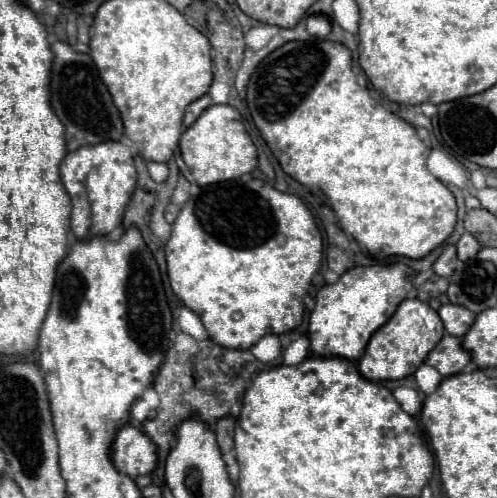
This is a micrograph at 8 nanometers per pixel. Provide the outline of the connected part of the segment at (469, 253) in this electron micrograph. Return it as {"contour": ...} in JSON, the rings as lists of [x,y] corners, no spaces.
{"contour":[[[465,232],[461,238],[459,238],[459,242],[457,242],[457,256],[459,256],[459,260],[469,260],[469,258],[473,258],[477,252],[481,250],[481,246],[479,246],[479,242],[469,234],[469,232]]]}

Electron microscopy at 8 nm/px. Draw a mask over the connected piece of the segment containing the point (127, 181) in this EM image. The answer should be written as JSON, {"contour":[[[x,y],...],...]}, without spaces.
{"contour":[[[107,140],[95,146],[81,146],[75,152],[67,152],[61,162],[61,178],[73,206],[71,230],[77,238],[89,238],[97,234],[109,234],[121,224],[125,206],[135,190],[137,170],[131,150],[123,142]]]}

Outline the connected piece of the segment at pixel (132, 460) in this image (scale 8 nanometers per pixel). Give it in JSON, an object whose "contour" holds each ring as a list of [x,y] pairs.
{"contour":[[[123,424],[111,444],[111,462],[129,478],[149,474],[157,464],[155,444],[133,424]]]}

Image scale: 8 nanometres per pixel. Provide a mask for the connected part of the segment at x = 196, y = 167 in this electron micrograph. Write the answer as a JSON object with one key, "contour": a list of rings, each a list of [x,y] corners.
{"contour":[[[209,106],[195,124],[183,132],[179,148],[185,164],[182,174],[199,186],[237,180],[257,168],[257,148],[241,122],[241,114],[233,106]]]}

